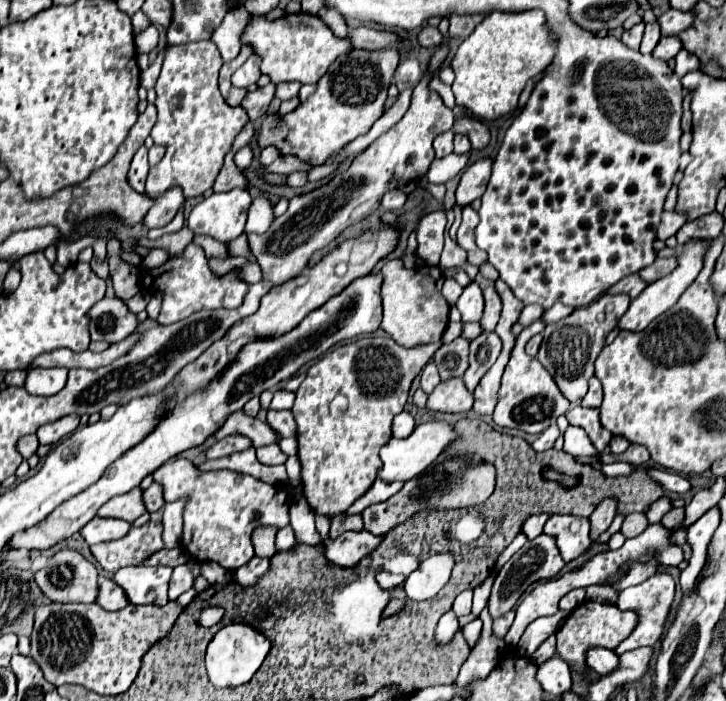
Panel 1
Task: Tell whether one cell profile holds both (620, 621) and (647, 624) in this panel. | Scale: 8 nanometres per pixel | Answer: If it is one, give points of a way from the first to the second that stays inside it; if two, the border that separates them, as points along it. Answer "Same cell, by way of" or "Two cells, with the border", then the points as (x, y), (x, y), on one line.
Two cells, with the border (614, 650), (635, 629), (638, 620), (638, 616), (635, 614), (635, 612), (630, 610), (619, 610), (619, 607), (616, 605)

